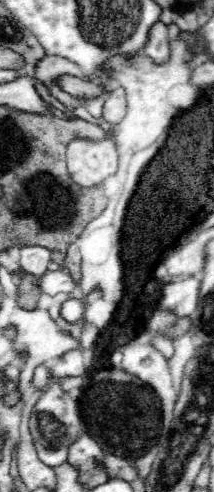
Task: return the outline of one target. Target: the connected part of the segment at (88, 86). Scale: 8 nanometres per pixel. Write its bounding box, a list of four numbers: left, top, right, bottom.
[58,75,100,99]

